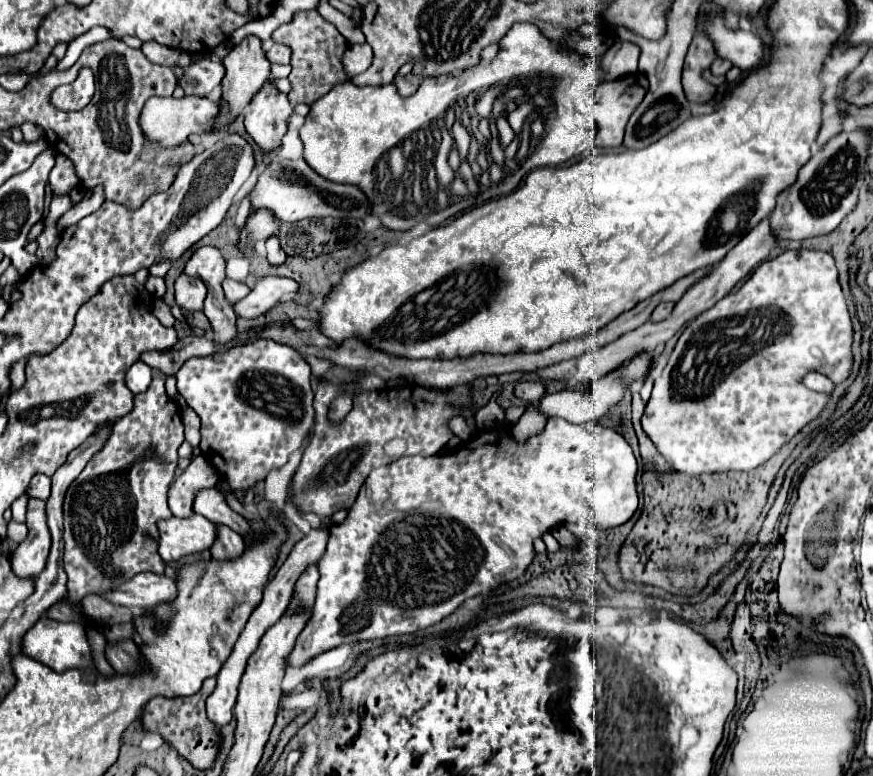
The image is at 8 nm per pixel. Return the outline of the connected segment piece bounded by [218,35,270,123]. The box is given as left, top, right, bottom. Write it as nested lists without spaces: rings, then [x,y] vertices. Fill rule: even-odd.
[[[248,35],[244,37],[226,57],[224,57],[224,67],[226,67],[226,75],[222,79],[222,101],[226,101],[230,105],[230,113],[228,115],[218,115],[218,119],[222,119],[224,123],[230,123],[236,115],[240,115],[244,111],[244,107],[250,103],[250,99],[254,97],[254,93],[266,83],[266,79],[270,77],[270,61],[266,59],[264,51],[262,51],[262,43],[256,35]]]

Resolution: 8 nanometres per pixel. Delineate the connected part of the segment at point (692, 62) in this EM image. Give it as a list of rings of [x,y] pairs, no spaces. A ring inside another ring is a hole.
[[[704,31],[696,33],[688,47],[684,71],[682,71],[682,87],[688,101],[706,103],[716,95],[716,85],[704,79],[704,71],[710,69],[712,61],[716,59],[718,59],[718,53],[712,39]]]

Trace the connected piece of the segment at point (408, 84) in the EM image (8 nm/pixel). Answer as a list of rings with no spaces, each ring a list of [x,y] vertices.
[[[406,75],[406,77],[396,77],[396,87],[400,97],[410,97],[412,93],[416,93],[416,89],[420,87],[420,79],[414,75]]]

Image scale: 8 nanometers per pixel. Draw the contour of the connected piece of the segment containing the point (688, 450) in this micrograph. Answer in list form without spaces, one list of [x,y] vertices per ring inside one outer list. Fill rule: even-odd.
[[[800,249],[800,251],[784,251],[776,259],[768,259],[756,267],[756,271],[746,279],[746,283],[720,299],[714,307],[708,311],[700,313],[680,335],[668,365],[660,373],[660,377],[654,379],[654,389],[652,397],[646,405],[646,411],[642,415],[642,429],[646,435],[652,439],[660,455],[668,461],[670,469],[676,473],[684,475],[700,475],[700,473],[722,473],[722,471],[752,471],[764,461],[768,461],[772,455],[776,455],[802,427],[806,427],[810,421],[818,419],[820,413],[826,409],[830,395],[832,393],[816,393],[806,389],[802,383],[798,383],[808,371],[816,371],[826,375],[834,385],[844,383],[850,373],[852,373],[852,363],[854,363],[854,353],[852,353],[852,337],[854,337],[854,327],[848,311],[846,297],[842,293],[840,281],[838,281],[838,269],[834,263],[834,257],[826,251],[810,251],[810,249]]]

